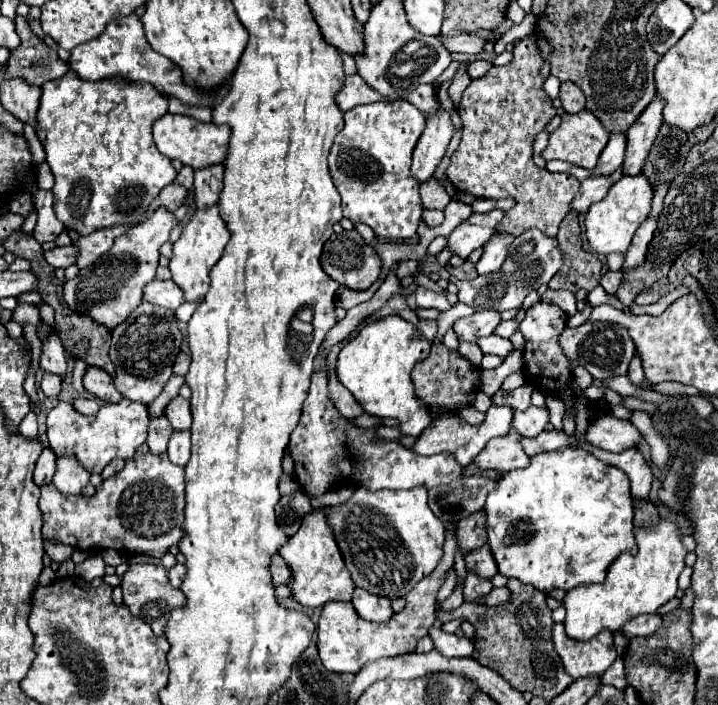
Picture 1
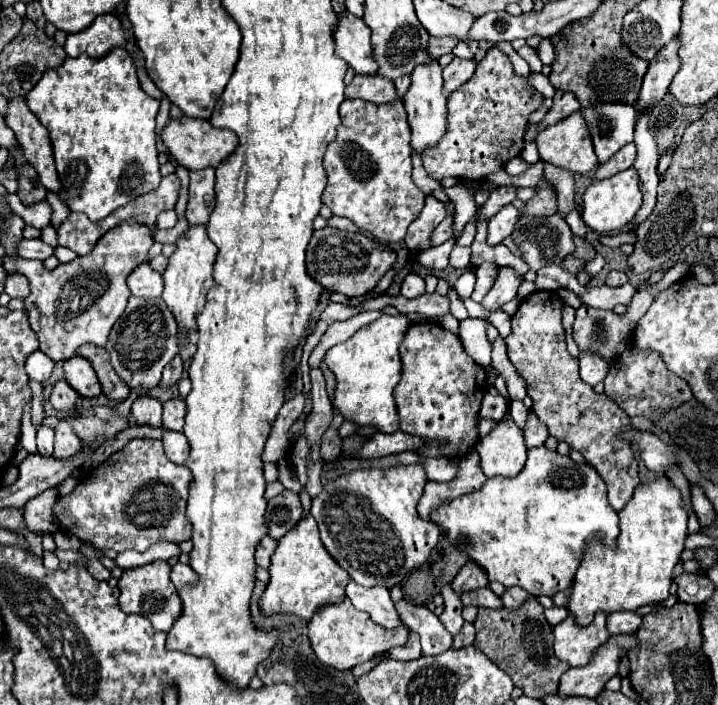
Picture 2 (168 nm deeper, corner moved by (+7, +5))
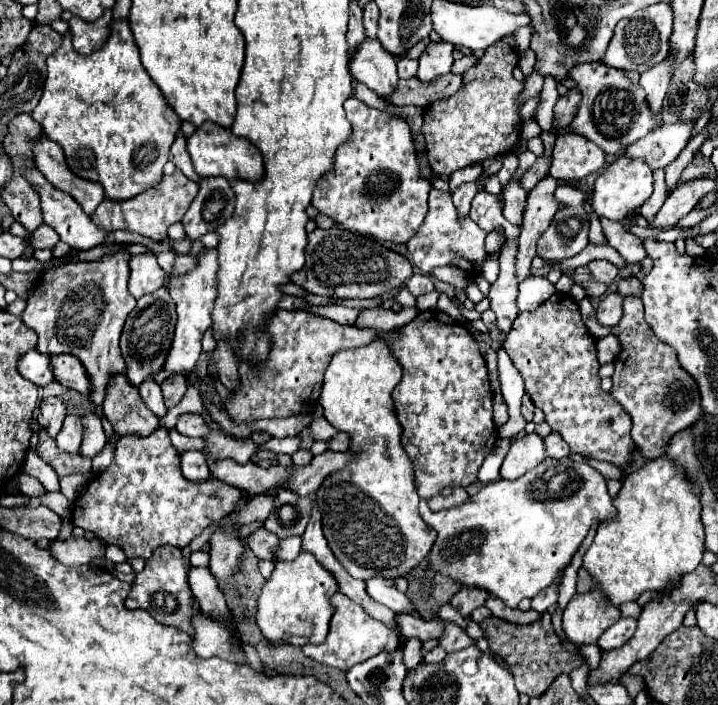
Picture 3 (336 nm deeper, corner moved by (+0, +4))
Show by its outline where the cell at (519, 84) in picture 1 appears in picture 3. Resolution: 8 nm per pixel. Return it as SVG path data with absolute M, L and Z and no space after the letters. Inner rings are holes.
M496 43L488 47L486 55L480 57L480 61L464 73L462 89L452 95L450 99L436 101L426 107L424 111L424 135L426 135L426 151L428 151L428 163L436 175L452 175L458 169L484 163L486 159L494 159L500 155L510 155L520 143L520 95L524 89L522 81L516 81L512 71L518 65L518 53L516 49L508 47L506 43Z

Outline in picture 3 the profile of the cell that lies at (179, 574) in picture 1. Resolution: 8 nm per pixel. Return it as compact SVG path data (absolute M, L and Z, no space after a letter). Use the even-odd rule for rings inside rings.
M192 567L188 571L188 585L202 611L212 613L212 617L230 617L224 595L206 567Z

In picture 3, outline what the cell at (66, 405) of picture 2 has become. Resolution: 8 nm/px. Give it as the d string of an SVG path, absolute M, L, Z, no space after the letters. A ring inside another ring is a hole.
M96 413L82 415L82 425L84 425L84 441L80 447L80 455L86 455L92 459L94 455L98 455L104 449L106 435L104 435L100 417Z

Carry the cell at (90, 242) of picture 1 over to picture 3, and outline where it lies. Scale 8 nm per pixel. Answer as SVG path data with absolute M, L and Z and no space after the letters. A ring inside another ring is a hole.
M176 169L172 175L164 175L164 179L156 187L152 187L152 191L144 191L144 195L136 195L136 199L130 199L128 203L104 203L102 201L90 219L100 229L104 227L104 231L108 233L116 229L124 229L124 231L140 233L152 241L164 241L168 239L166 229L184 217L196 193L198 193L198 183L190 181L180 169Z

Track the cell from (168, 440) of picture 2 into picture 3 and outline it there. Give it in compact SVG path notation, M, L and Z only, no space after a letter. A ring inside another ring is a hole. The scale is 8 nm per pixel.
M184 451L180 455L180 467L182 467L182 473L186 479L190 481L206 481L210 479L210 469L208 469L208 463L206 463L206 457L202 451Z

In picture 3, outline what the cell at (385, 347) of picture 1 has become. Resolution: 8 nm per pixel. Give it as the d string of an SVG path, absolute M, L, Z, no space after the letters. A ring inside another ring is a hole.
M384 337L374 339L370 345L356 347L356 349L342 349L338 351L324 375L324 385L320 393L320 405L324 407L324 417L338 429L346 431L352 439L350 449L356 451L356 459L338 471L336 475L328 475L318 489L318 507L322 513L322 529L332 549L334 557L342 563L342 567L356 579L368 581L372 577L384 579L398 579L408 575L418 563L428 557L438 533L428 527L418 511L418 491L416 491L416 477L410 457L404 453L400 435L402 427L394 413L392 391L402 379L402 365L396 361L388 341Z

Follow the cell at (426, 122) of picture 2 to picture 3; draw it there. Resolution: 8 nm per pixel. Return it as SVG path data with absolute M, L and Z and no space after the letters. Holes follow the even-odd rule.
M430 43L420 57L420 67L416 77L424 83L430 83L440 75L450 73L452 61L454 61L452 51L454 47L450 43Z

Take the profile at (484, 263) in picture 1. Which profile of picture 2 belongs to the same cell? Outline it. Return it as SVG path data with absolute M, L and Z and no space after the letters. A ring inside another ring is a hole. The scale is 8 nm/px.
M509 204L503 206L493 220L489 220L489 234L487 234L487 244L489 246L497 246L499 242L503 242L503 238L507 238L513 232L513 226L517 224L521 212Z

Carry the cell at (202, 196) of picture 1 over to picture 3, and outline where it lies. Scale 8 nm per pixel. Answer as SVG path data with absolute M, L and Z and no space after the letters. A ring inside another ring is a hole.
M202 177L200 191L188 207L182 223L186 235L194 241L214 231L228 215L232 215L234 191L226 177Z

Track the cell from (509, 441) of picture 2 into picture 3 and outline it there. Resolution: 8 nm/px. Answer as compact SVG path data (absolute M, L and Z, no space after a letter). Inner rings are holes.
M536 433L512 439L510 449L504 457L500 467L500 477L506 481L514 481L516 477L524 475L526 471L534 469L546 457L542 447L542 437Z

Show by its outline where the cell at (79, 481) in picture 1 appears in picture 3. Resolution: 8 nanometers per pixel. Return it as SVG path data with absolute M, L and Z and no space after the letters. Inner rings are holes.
M68 415L64 419L62 431L56 437L56 445L60 447L60 451L78 453L80 451L80 443L82 443L82 423L80 423L80 417Z

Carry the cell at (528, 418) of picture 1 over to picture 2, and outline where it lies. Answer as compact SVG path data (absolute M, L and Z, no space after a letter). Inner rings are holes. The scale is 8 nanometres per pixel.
M531 414L529 420L527 420L527 426L525 426L525 444L527 444L527 448L543 446L547 436L549 436L547 426L543 422L539 422L535 414Z

